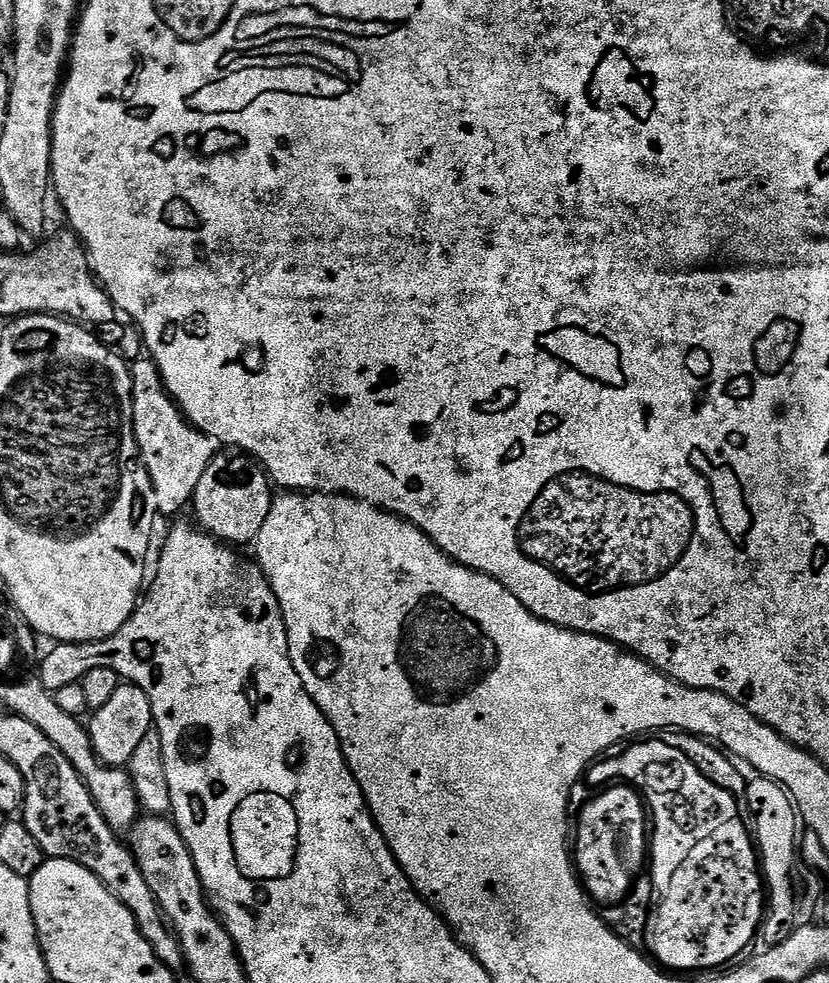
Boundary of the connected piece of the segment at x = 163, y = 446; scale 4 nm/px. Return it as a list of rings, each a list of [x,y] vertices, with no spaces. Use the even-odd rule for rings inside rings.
[[[141,358],[131,361],[130,367],[132,370],[132,421],[138,450],[150,474],[150,482],[154,486],[157,513],[161,517],[172,516],[175,512],[189,507],[198,481],[202,479],[202,474],[206,474],[206,466],[210,466],[210,462],[218,454],[218,445],[205,432],[198,431],[180,411],[179,406],[172,401],[172,396],[165,390],[164,380],[160,377],[160,372],[152,359]]]

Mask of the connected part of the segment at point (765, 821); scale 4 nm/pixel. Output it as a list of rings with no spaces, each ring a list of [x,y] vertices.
[[[760,776],[752,778],[748,786],[746,798],[750,802],[751,810],[756,814],[758,820],[758,834],[770,841],[770,886],[768,885],[768,896],[772,902],[772,909],[780,913],[783,928],[790,930],[793,927],[794,918],[797,919],[798,907],[796,905],[795,884],[789,881],[789,869],[797,861],[796,838],[799,837],[799,830],[792,826],[792,812],[790,806],[780,792],[776,782],[764,782]]]

